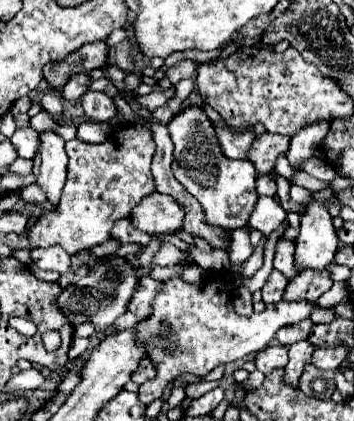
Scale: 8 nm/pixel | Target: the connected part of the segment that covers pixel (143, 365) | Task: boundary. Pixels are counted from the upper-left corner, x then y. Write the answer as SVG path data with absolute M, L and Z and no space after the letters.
M141 359L137 371L131 375L131 381L135 381L135 383L141 385L141 383L145 383L147 379L153 379L153 375L155 375L153 363L149 363L149 359Z

